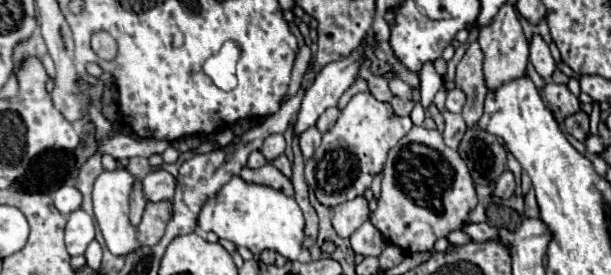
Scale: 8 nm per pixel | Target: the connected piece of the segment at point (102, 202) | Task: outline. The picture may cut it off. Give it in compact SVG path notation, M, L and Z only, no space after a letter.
M116 168L116 170L104 170L96 182L94 182L94 216L96 222L102 230L102 236L106 240L108 250L114 256L124 256L132 250L138 248L136 242L136 230L132 230L132 224L128 220L128 210L130 210L130 194L134 188L134 176L126 168Z

